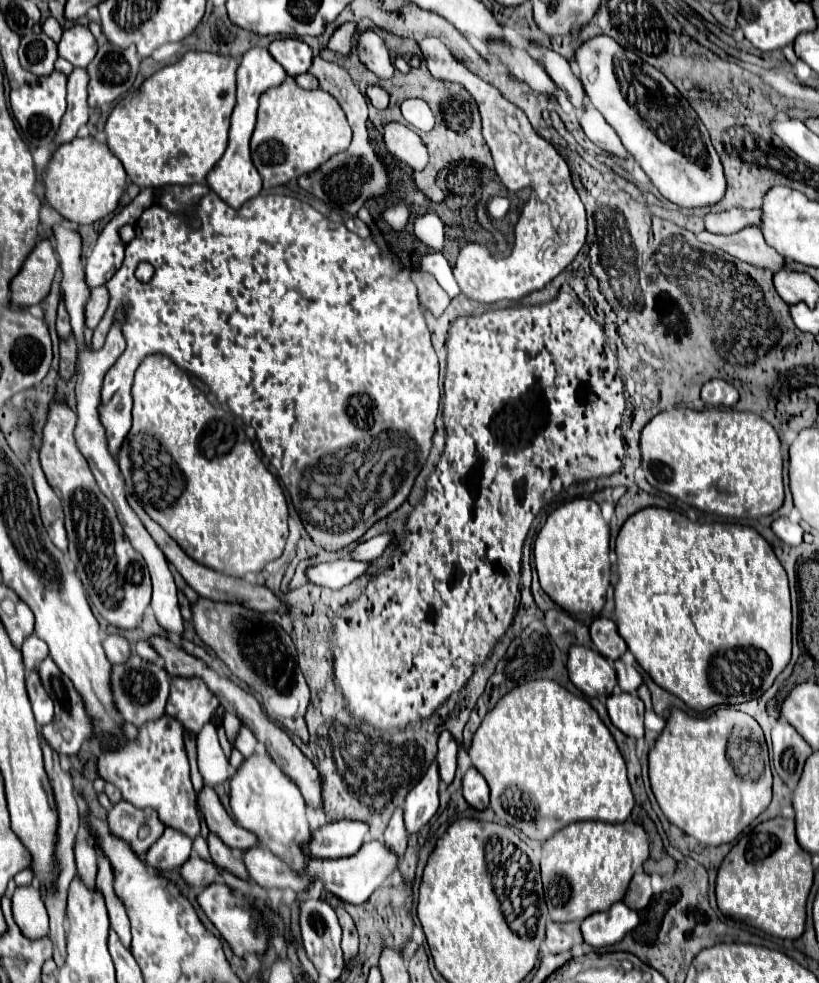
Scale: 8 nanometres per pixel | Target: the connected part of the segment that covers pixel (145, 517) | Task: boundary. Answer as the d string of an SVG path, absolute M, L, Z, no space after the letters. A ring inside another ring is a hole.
M128 495L128 499L130 499L130 505L134 507L134 511L138 513L138 517L142 519L144 527L148 529L148 533L152 535L152 539L158 543L158 547L160 547L162 553L166 555L166 559L180 571L180 575L186 579L186 583L188 583L198 595L202 595L202 597L206 597L206 599L214 599L214 601L242 603L242 605L246 605L246 607L250 607L250 609L258 609L258 611L262 611L262 613L282 613L282 611L284 611L284 609L282 609L282 603L274 597L274 593L272 593L268 587L264 587L264 585L252 585L252 583L248 583L246 579L238 579L238 577L230 577L230 575L218 573L218 571L208 569L208 567L196 563L194 559L190 559L190 557L178 547L178 543L176 543L174 539L170 539L170 535L142 509L142 505L138 503L138 499L134 499L132 495Z

